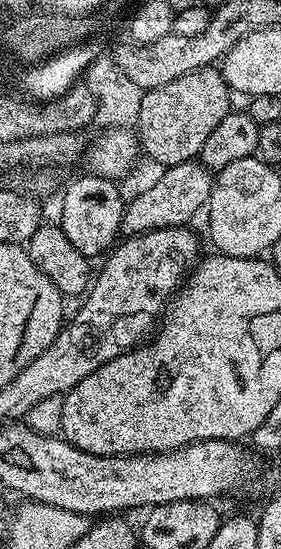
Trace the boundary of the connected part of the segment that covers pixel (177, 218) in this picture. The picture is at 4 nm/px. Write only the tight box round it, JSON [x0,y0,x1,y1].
[123,161,213,236]

